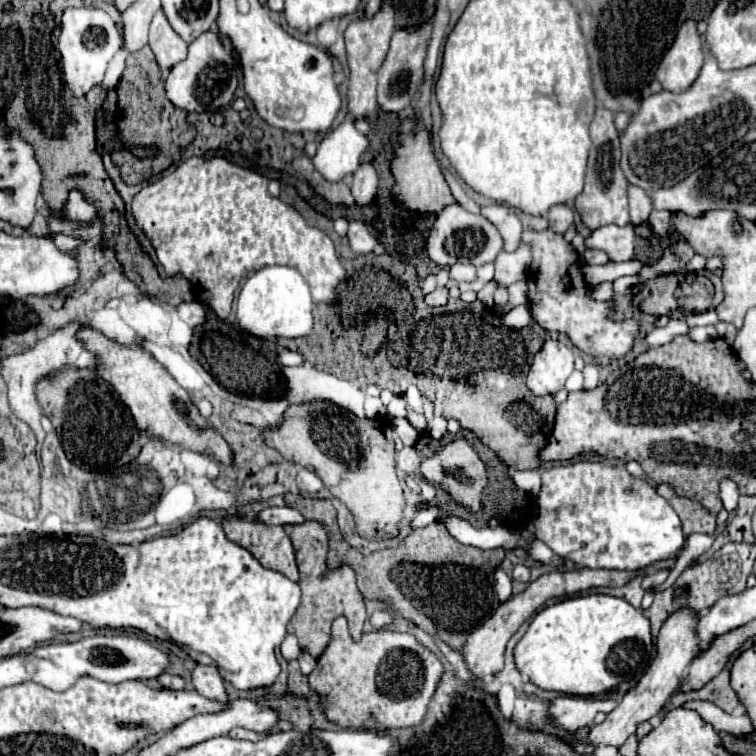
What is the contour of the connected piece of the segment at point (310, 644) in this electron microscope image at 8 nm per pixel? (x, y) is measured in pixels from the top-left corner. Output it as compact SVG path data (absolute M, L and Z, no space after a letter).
M304 522L302 526L284 526L288 538L292 540L298 570L300 570L300 588L302 602L288 624L288 632L294 634L300 642L300 648L318 660L324 648L330 644L330 624L334 618L344 616L348 620L348 628L354 640L360 640L362 626L366 620L364 598L356 586L356 574L350 566L342 566L336 570L326 568L326 552L328 552L328 536L326 530L318 522Z

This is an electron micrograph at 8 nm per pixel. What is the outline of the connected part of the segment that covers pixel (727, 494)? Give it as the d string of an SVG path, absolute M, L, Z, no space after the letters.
M724 479L722 484L720 484L720 498L724 502L724 508L728 512L732 512L732 508L738 506L738 498L740 498L738 486L732 480Z

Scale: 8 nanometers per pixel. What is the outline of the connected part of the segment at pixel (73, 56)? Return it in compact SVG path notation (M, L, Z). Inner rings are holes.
M66 8L62 14L60 36L58 36L58 52L60 52L60 66L62 76L74 96L84 96L94 86L100 86L112 56L124 46L124 40L116 28L112 16L102 8Z

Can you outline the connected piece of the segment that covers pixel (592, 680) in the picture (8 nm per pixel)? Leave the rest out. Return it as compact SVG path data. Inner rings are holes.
M590 594L562 600L540 610L534 616L532 624L528 626L522 640L516 644L514 662L516 668L542 690L562 692L570 696L596 696L616 688L620 682L628 678L636 678L636 674L640 676L640 662L644 674L650 664L650 650L652 650L650 622L642 614L642 610L630 606L622 598L614 598L608 594Z

